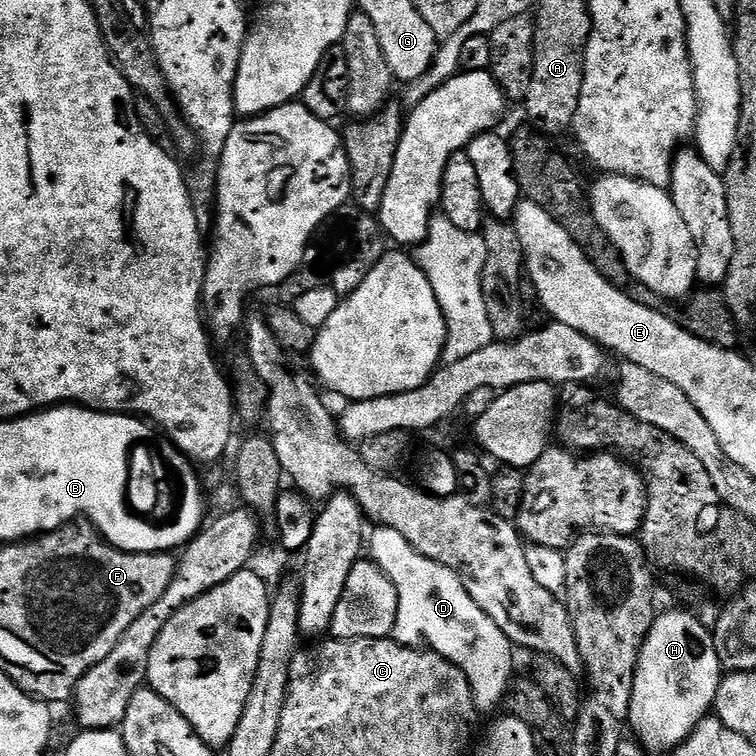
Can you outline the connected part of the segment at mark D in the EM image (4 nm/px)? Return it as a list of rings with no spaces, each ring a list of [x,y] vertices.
[[[377,527],[375,531],[366,544],[367,551],[372,551],[370,559],[394,582],[394,590],[398,592],[398,618],[391,639],[409,646],[425,644],[458,666],[470,682],[477,713],[499,709],[514,679],[512,641],[494,626],[449,568],[414,550],[398,530]]]

